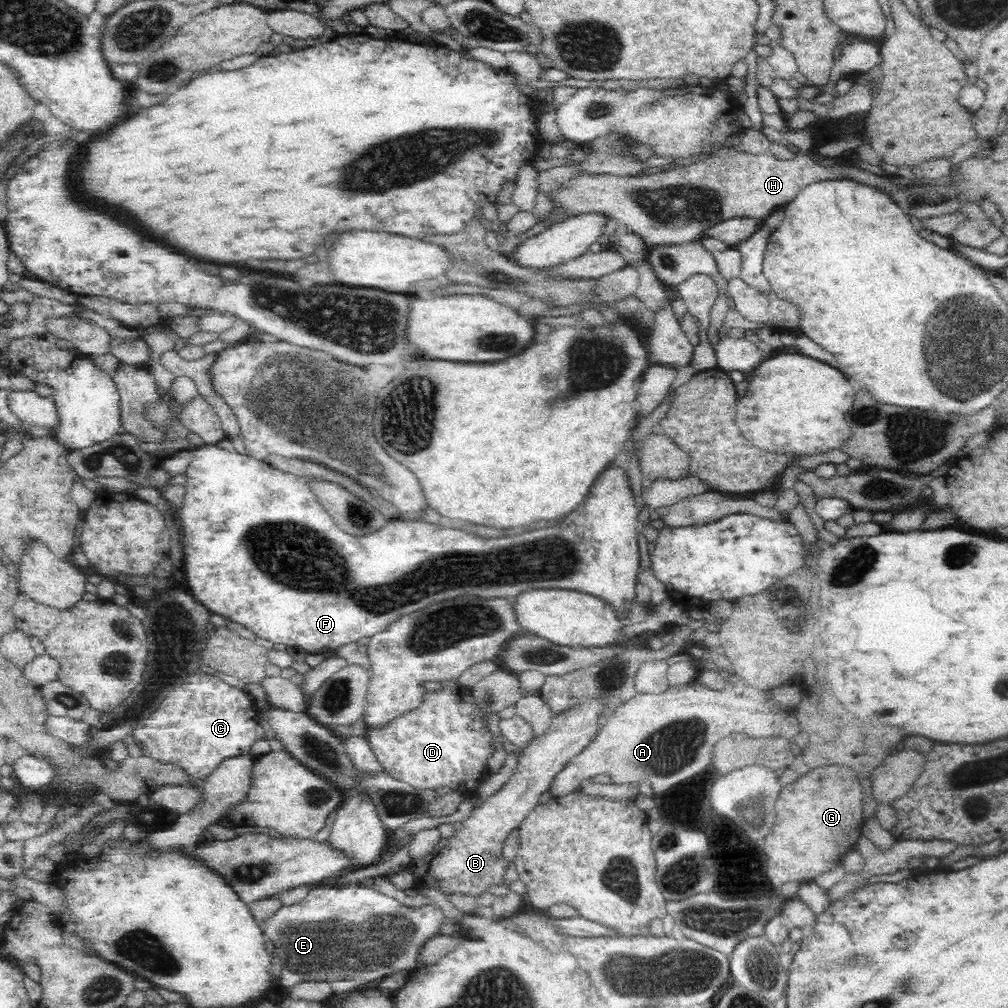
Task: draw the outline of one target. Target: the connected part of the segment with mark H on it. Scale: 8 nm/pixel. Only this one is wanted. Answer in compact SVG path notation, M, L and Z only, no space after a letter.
M721 148L717 153L708 154L698 162L692 162L688 166L666 169L662 173L634 178L634 176L614 174L589 174L577 170L572 178L565 182L564 186L556 186L549 194L551 202L550 212L546 212L540 221L527 233L521 234L518 245L528 237L534 237L551 227L554 222L552 212L558 210L562 216L578 216L587 212L601 212L607 214L620 224L624 224L627 230L641 236L648 251L660 244L684 244L697 240L705 230L714 224L728 220L735 216L752 216L764 221L775 210L792 202L800 190L807 188L814 182L826 180L841 180L839 173L833 172L812 158L811 155L796 153L794 158L784 160L769 152L752 154L741 149Z

